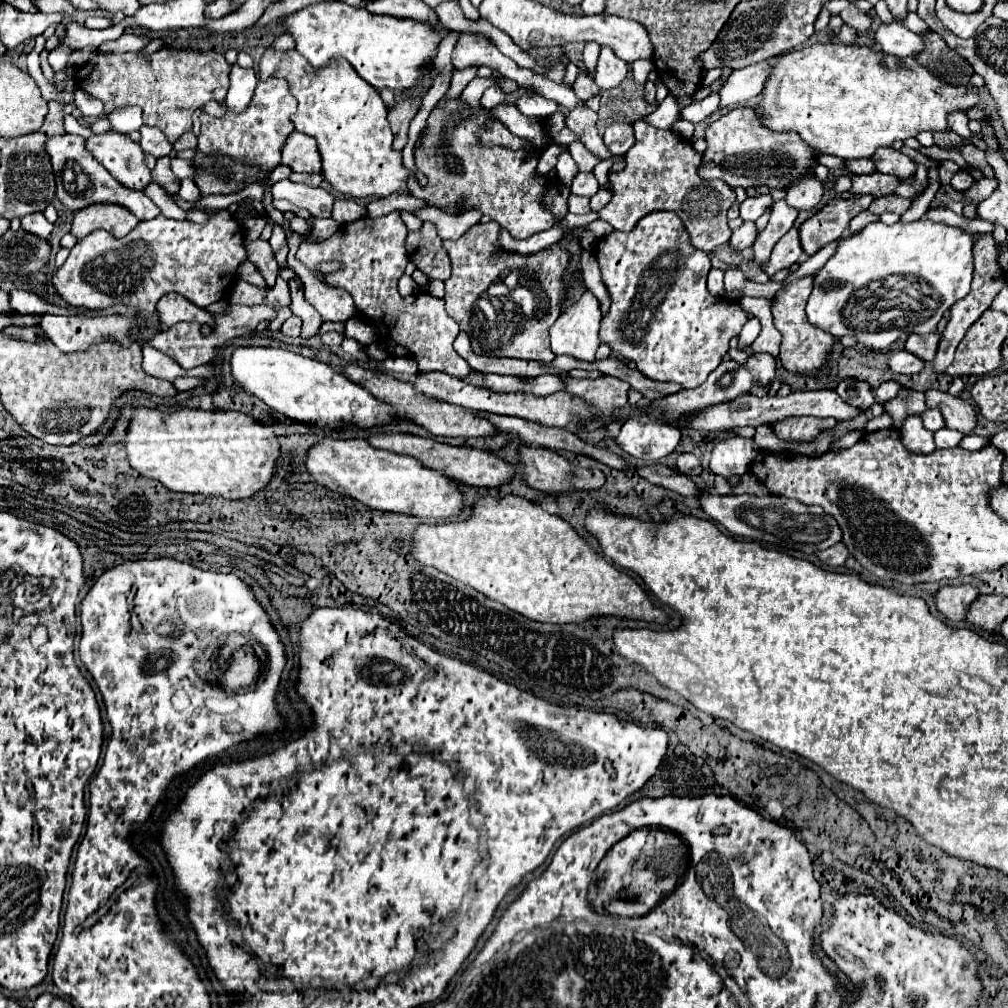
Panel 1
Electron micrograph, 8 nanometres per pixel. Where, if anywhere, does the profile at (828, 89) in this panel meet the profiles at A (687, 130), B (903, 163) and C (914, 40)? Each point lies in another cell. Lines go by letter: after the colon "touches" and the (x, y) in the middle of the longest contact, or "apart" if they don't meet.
A: apart
B: touches (880, 148)
C: touches (895, 54)

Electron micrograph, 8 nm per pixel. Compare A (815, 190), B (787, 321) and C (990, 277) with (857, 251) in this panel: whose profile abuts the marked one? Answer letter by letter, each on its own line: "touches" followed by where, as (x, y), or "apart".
A: apart
B: touches (806, 315)
C: touches (972, 276)

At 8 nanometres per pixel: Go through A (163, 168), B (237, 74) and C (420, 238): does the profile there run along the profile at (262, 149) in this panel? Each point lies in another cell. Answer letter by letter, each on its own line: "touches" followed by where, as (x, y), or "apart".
A: apart
B: touches (249, 104)
C: apart

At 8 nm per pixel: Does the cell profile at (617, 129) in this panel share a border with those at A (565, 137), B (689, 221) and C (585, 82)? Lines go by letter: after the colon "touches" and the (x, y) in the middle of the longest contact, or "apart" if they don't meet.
A: apart
B: touches (635, 140)
C: apart

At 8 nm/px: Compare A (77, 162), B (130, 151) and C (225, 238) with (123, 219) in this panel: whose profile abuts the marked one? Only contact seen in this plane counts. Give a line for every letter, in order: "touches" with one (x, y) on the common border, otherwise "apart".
A: touches (110, 205)
B: apart
C: touches (108, 233)

